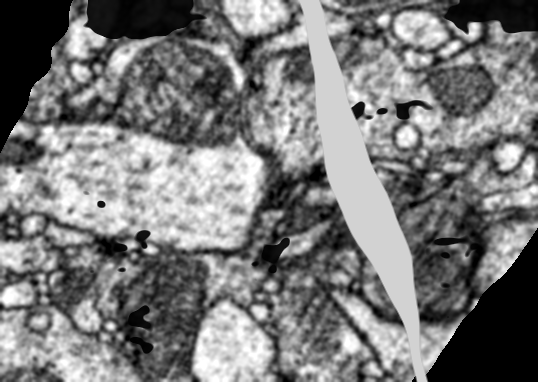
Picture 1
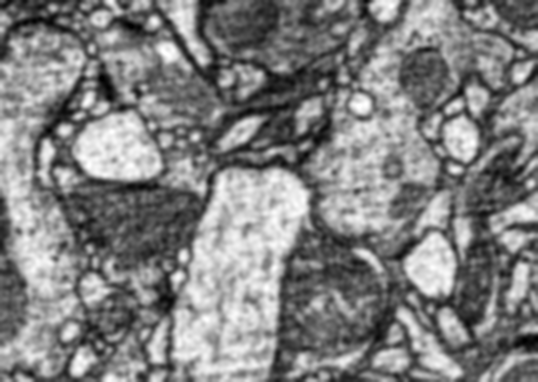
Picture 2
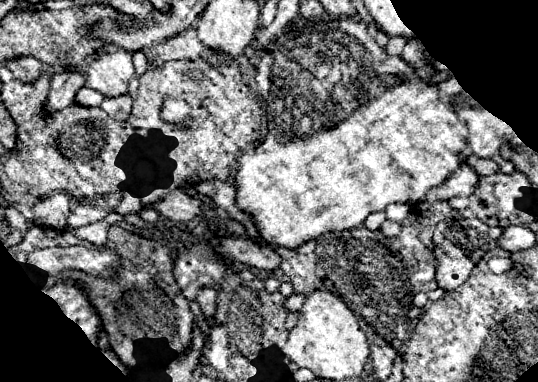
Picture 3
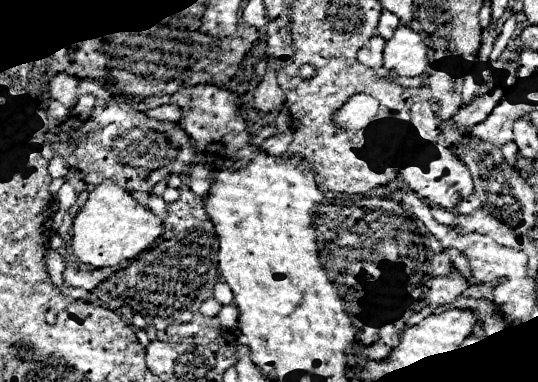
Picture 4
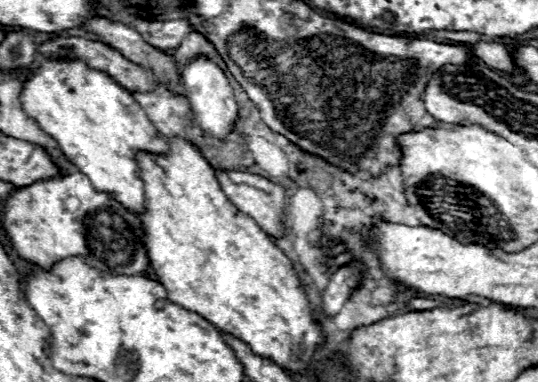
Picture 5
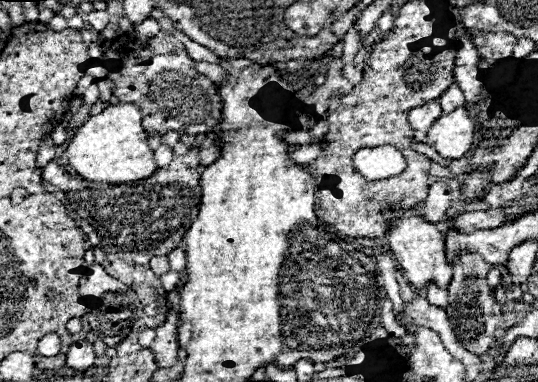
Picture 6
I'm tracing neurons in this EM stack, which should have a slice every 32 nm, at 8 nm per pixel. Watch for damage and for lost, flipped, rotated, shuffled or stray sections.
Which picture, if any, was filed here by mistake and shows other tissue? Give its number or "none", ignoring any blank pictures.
5

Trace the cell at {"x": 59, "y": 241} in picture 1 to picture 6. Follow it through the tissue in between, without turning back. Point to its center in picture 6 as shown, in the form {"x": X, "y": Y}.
{"x": 165, "y": 346}

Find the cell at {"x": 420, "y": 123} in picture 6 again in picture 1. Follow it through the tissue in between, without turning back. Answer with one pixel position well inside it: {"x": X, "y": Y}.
{"x": 415, "y": 57}

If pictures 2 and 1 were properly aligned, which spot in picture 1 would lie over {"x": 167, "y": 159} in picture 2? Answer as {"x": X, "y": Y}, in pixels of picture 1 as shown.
{"x": 236, "y": 303}

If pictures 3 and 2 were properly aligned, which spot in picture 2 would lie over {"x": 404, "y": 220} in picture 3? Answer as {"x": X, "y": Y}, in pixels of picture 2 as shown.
{"x": 164, "y": 281}

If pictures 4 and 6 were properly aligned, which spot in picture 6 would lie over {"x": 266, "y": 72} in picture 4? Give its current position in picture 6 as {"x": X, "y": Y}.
{"x": 323, "y": 85}

